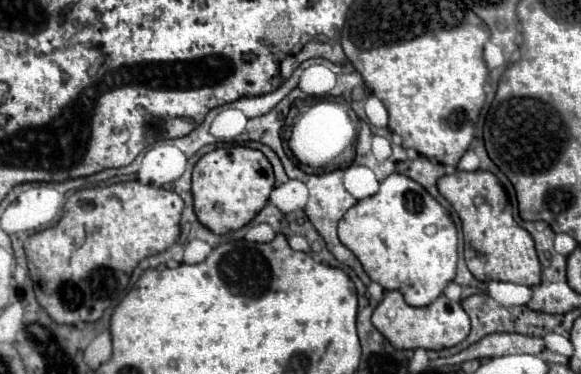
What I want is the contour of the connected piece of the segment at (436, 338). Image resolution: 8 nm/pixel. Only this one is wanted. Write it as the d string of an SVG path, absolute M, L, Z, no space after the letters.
M386 291L384 299L372 313L372 325L390 341L396 349L444 349L454 347L466 339L470 333L470 319L460 303L440 295L434 303L426 307L410 307L400 291Z

